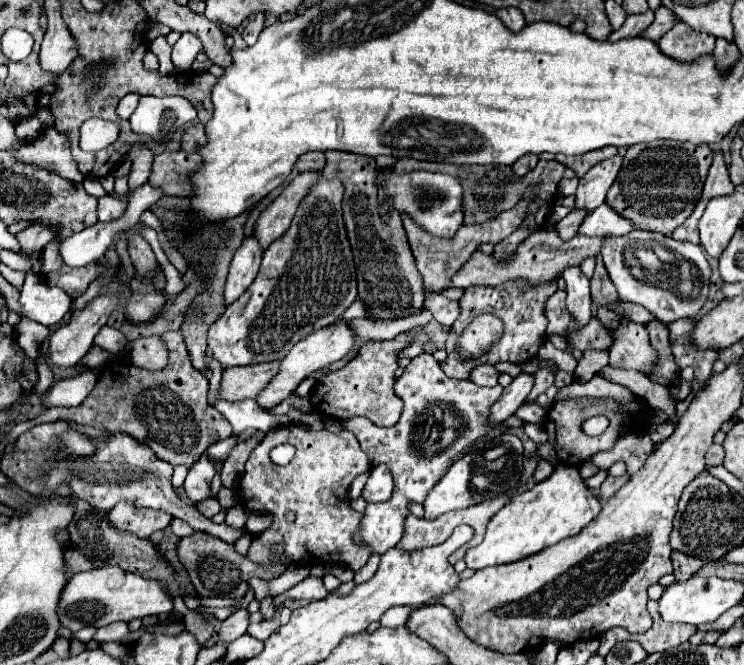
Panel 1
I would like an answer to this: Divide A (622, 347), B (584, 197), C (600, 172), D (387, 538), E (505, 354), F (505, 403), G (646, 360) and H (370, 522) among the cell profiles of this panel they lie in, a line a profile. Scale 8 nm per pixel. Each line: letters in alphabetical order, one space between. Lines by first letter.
A G
B C
D H
E
F

